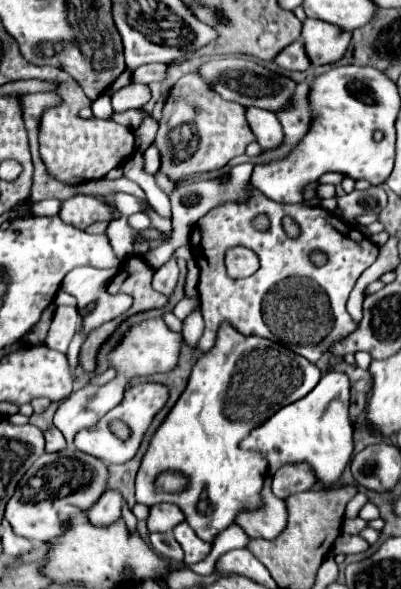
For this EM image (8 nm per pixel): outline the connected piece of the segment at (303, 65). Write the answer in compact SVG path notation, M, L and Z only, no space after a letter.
M300 40L292 42L290 46L286 46L276 58L274 62L284 68L284 70L308 70L310 68L310 62L308 62L308 56L304 54L304 46Z

